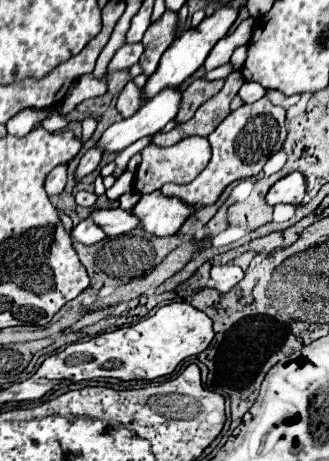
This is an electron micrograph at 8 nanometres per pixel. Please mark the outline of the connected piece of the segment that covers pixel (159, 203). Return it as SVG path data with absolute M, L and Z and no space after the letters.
M160 190L144 194L138 204L132 208L142 222L142 228L152 236L172 236L180 230L188 216L196 212L194 206L186 206L178 198L164 196Z

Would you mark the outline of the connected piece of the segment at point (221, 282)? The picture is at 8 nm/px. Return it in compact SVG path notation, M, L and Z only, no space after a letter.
M234 264L212 266L210 278L212 278L212 286L214 286L218 292L224 294L224 292L232 290L232 288L244 278L244 272L242 272L240 266L234 266Z

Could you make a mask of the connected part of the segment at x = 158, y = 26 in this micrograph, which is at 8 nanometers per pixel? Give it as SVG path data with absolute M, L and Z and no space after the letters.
M166 10L164 16L158 22L150 24L150 28L146 30L144 40L142 40L144 54L140 58L140 66L144 68L144 74L146 76L152 76L156 72L158 62L160 62L160 56L172 44L176 20L178 20L178 14Z

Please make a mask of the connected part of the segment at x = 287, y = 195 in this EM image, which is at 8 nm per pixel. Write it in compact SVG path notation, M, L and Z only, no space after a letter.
M292 172L288 176L284 176L282 180L278 180L266 196L266 202L270 206L276 204L300 204L302 198L306 194L306 178L300 172Z

